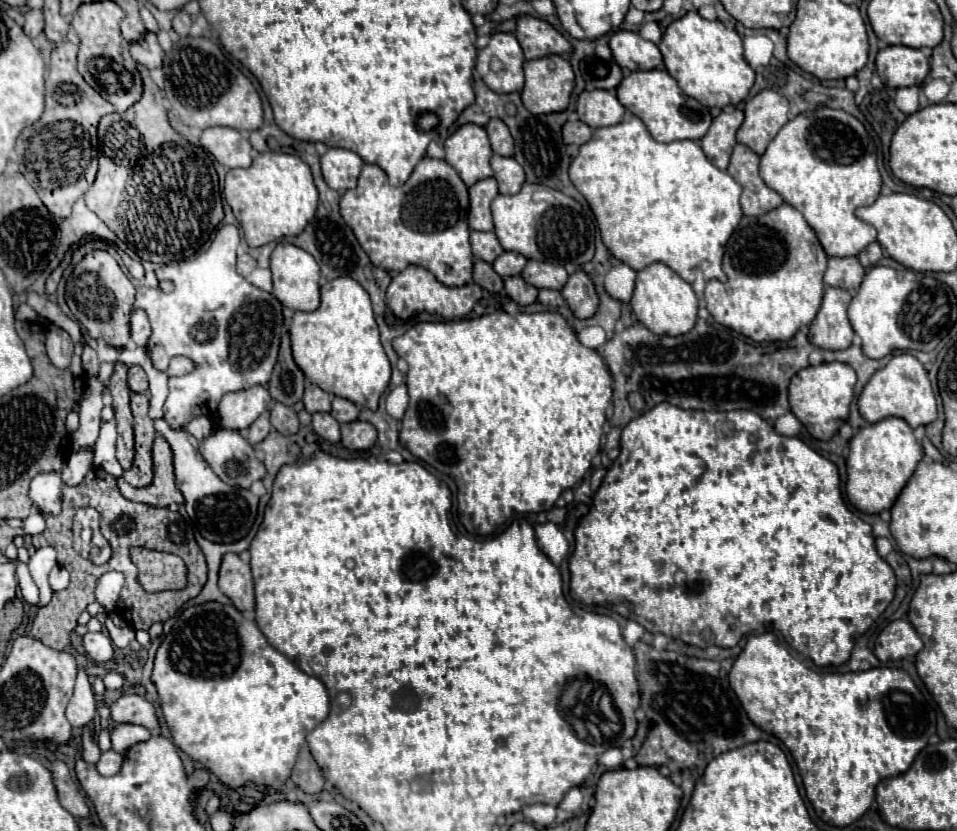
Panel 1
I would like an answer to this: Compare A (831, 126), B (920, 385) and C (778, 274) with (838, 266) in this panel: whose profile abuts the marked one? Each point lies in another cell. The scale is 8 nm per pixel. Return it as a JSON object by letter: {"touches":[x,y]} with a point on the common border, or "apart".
{"A":{"touches":[842,256]},"B":"apart","C":{"touches":[824,273]}}

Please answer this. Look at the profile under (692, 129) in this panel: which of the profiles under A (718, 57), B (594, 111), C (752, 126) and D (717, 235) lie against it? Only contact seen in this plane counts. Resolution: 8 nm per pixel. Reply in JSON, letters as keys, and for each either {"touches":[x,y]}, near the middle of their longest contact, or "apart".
{"A":{"touches":[684,90]},"B":{"touches":[620,102]},"C":"apart","D":{"touches":[652,136]}}

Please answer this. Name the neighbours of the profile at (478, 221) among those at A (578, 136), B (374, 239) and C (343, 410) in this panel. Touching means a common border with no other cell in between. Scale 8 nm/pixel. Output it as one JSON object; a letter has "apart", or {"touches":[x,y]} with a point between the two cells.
{"A":"apart","B":{"touches":[468,208]},"C":"apart"}

